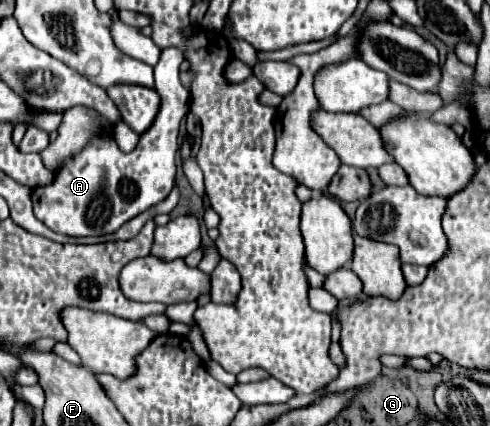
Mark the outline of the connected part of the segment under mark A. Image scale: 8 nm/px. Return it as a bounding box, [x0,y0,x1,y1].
[32,48,188,236]

